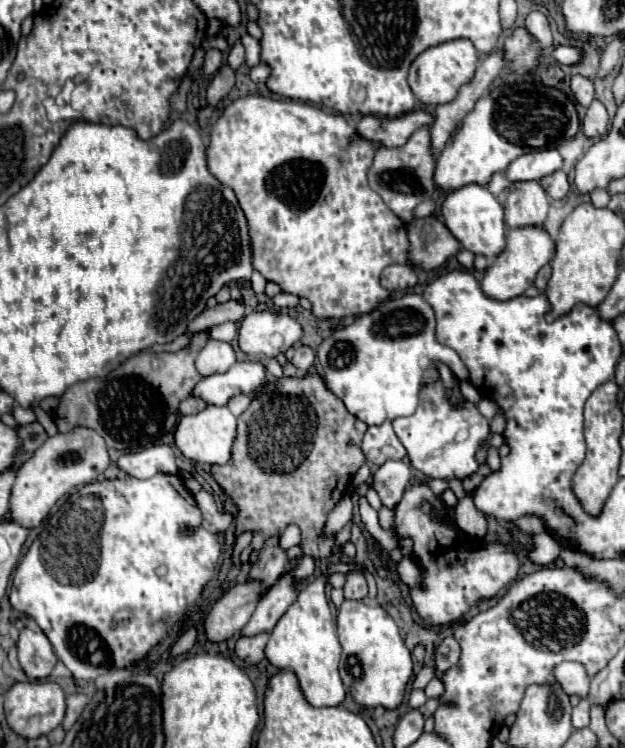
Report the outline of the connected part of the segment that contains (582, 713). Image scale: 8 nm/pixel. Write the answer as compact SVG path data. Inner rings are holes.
M581 700L581 702L573 708L571 724L573 724L573 728L575 728L575 730L589 726L589 710L591 710L591 706L589 706L589 702L587 702L587 700Z

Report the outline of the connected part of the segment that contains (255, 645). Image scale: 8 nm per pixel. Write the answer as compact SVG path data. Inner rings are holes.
M267 632L257 634L257 636L251 636L251 638L241 636L241 638L237 640L237 644L235 644L235 654L237 654L241 660L249 662L249 664L257 664L257 662L261 662L261 660L265 658L263 650L265 650L267 640L269 640L269 634L267 634Z

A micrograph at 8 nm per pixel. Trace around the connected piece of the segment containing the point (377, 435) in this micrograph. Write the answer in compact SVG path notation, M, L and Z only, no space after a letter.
M385 420L379 426L369 426L363 438L363 452L367 456L367 462L375 466L385 464L387 460L403 460L407 456L405 446L393 432L391 420Z

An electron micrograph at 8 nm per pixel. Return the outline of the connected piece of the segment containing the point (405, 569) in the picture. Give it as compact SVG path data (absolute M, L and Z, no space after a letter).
M403 558L399 562L399 578L403 584L409 584L411 588L423 588L423 580L421 580L421 568L417 564L415 558Z

